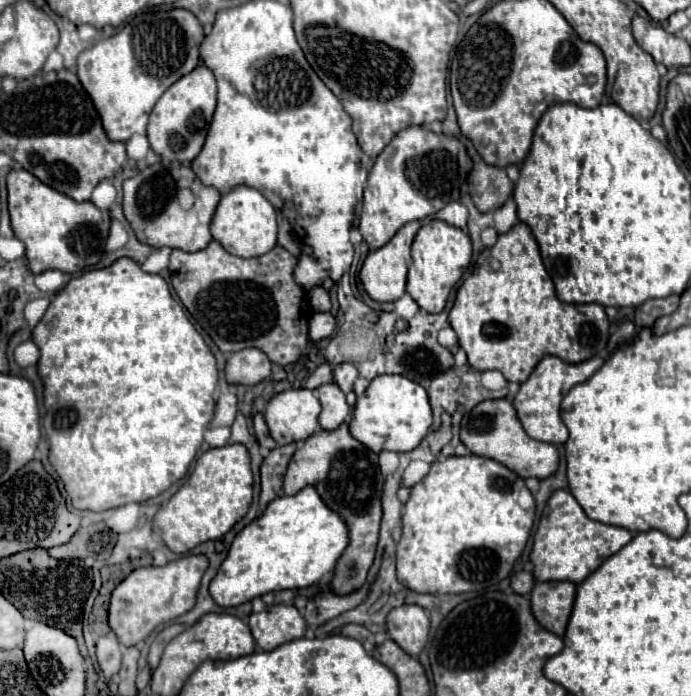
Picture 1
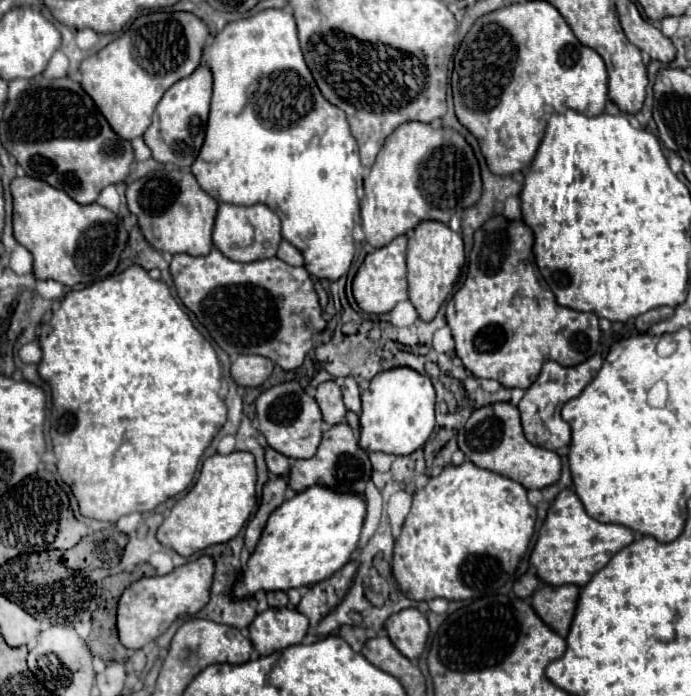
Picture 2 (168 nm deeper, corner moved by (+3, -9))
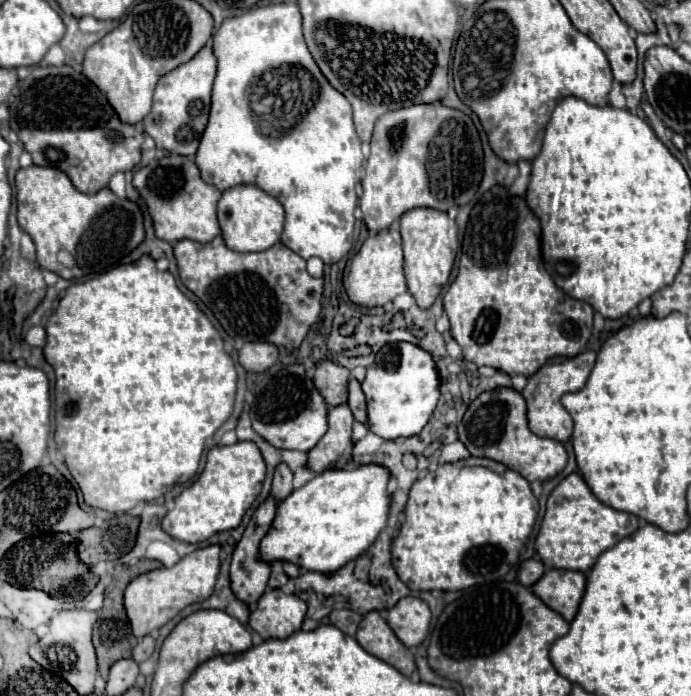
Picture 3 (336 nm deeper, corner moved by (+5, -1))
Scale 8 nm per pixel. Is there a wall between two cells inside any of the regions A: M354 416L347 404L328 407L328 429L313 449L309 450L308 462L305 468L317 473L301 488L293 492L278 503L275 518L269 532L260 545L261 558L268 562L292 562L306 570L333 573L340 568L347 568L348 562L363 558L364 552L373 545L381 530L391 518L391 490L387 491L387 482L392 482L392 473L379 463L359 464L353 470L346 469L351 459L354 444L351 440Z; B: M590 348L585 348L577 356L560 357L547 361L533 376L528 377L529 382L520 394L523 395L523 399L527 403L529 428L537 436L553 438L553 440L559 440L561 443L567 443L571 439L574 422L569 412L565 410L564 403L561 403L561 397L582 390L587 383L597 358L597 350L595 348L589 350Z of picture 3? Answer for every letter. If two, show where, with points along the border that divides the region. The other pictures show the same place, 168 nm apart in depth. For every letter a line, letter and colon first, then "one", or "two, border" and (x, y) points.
A: two, border (345, 469), (328, 468), (317, 473)
B: one

